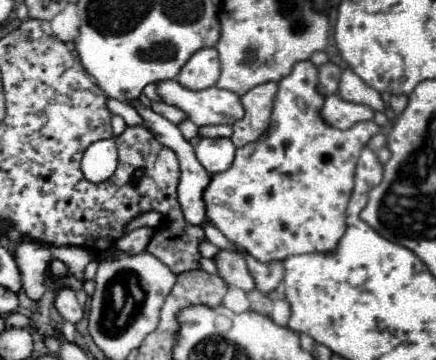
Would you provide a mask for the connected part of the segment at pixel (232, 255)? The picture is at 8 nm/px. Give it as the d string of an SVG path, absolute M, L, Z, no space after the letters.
M221 251L215 259L219 277L229 285L229 287L239 287L243 291L253 291L255 281L247 269L247 263L239 251Z

